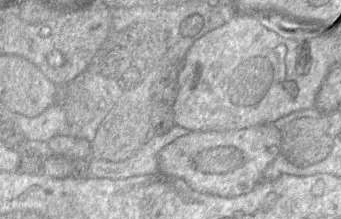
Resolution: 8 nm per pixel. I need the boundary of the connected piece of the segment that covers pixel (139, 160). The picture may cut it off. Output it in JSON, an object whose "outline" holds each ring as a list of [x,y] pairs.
{"outline":[[[174,124],[166,133],[154,134],[134,155],[124,161],[111,162],[89,158],[89,176],[108,179],[125,179],[159,172],[160,151],[177,138],[189,133],[184,127]]]}

